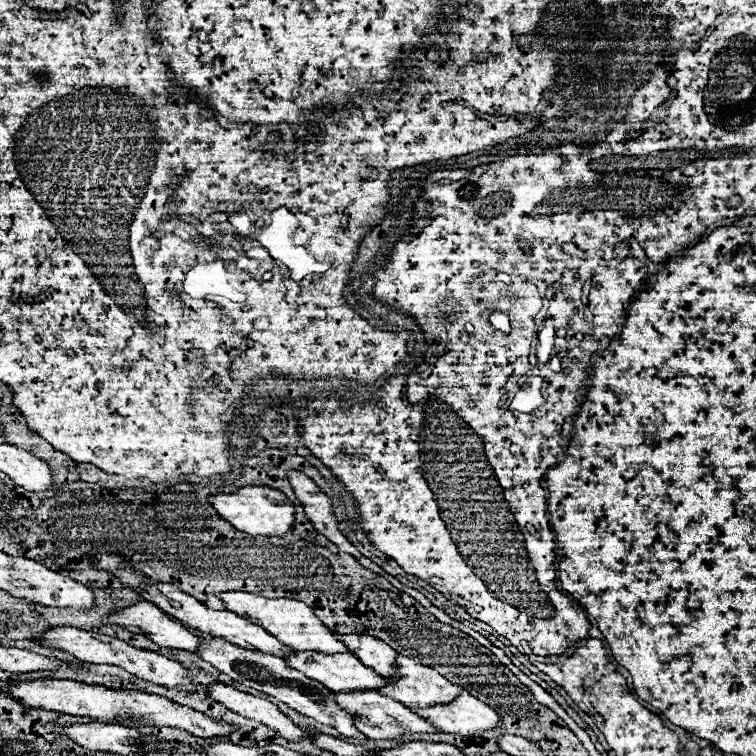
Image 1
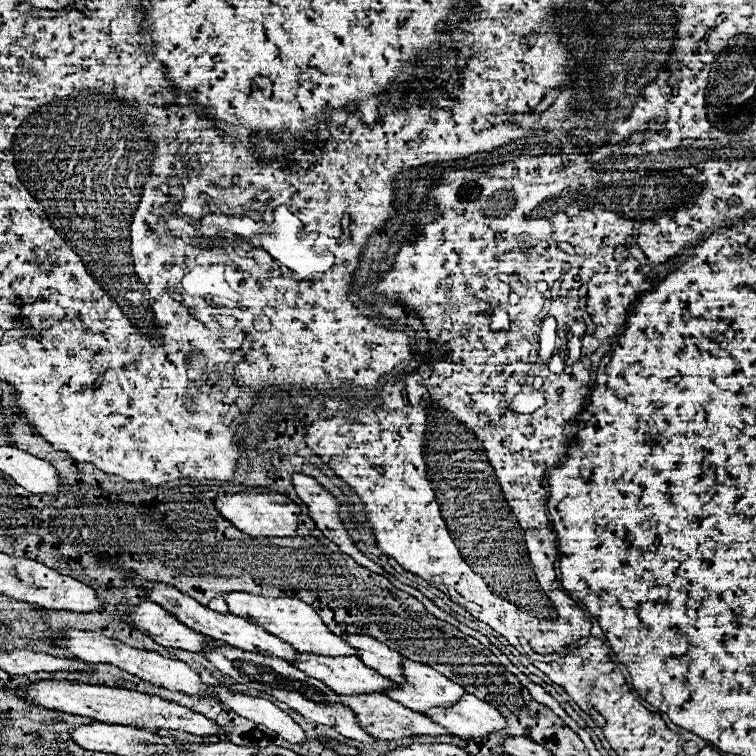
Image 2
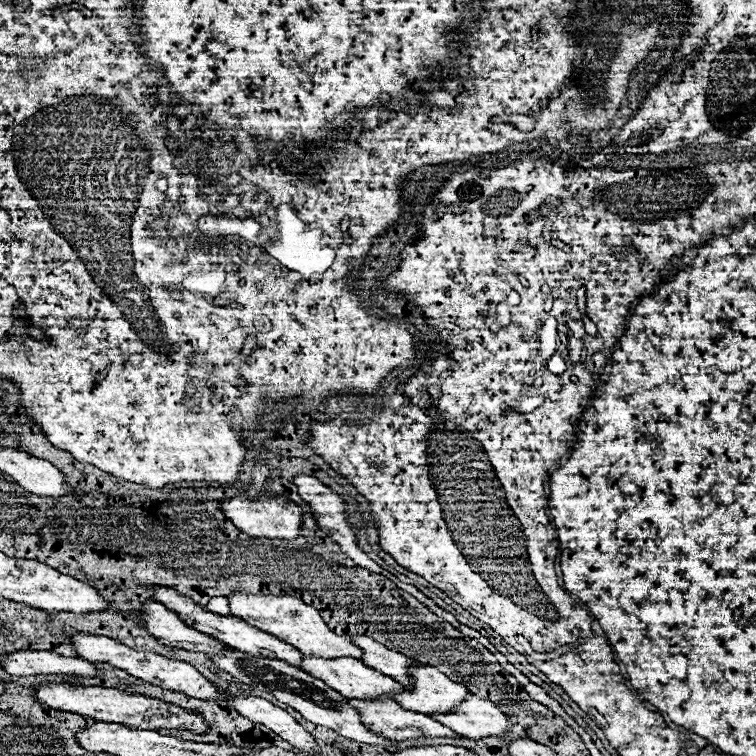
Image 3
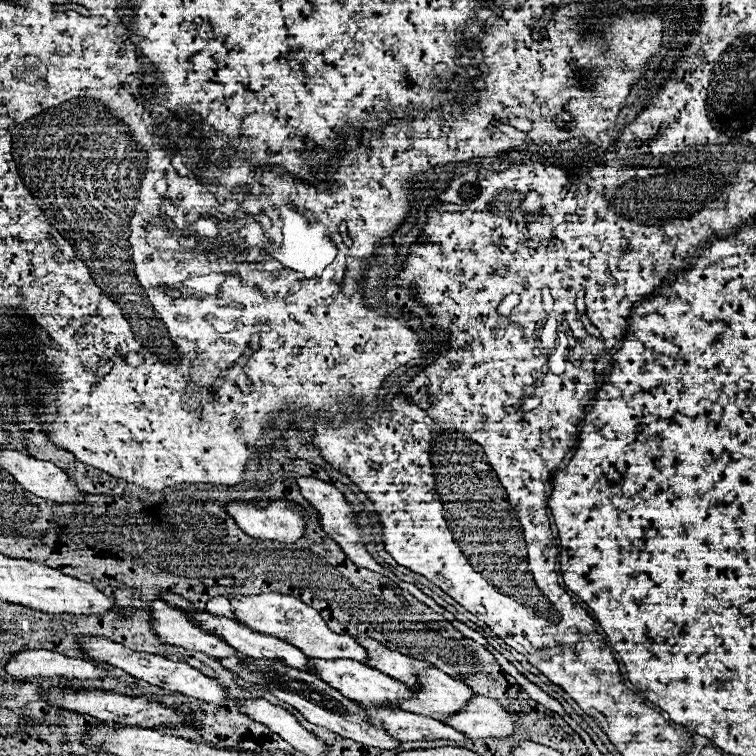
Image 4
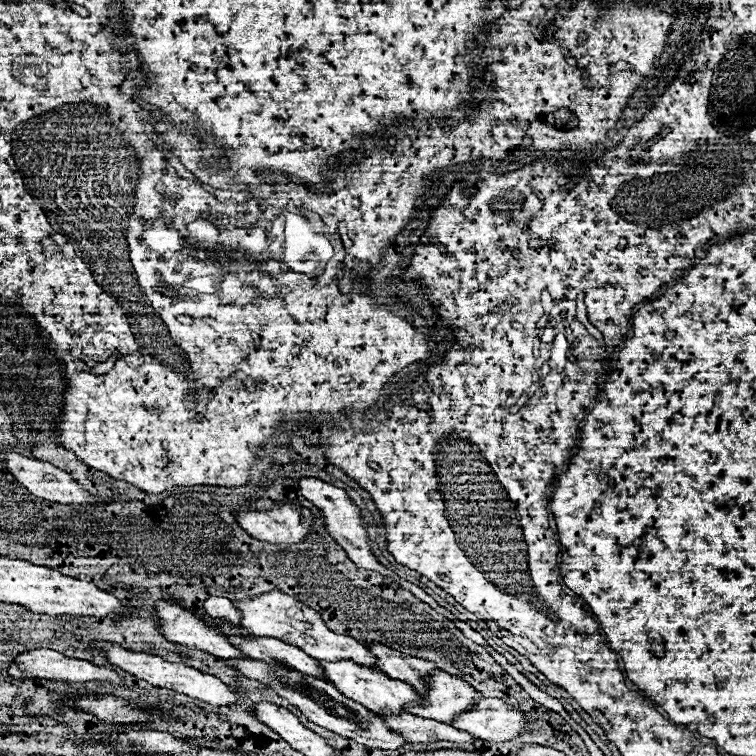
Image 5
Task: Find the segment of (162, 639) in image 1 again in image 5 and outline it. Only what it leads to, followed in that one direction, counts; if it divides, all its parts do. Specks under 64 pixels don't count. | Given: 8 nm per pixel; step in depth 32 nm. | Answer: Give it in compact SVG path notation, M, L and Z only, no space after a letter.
M160 600L156 604L158 618L162 622L162 634L168 642L176 642L194 650L210 652L218 658L248 658L240 652L230 638L216 626L208 626L204 620L196 618L182 606Z

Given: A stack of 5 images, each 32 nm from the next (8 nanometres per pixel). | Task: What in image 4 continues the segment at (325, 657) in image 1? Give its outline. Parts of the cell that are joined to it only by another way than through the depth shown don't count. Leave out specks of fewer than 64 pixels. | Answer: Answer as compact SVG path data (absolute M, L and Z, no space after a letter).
M312 658L312 666L316 666L316 676L324 682L328 682L332 688L340 690L346 698L352 698L364 706L394 706L394 708L400 708L400 704L408 698L412 698L412 690L394 680L394 678L388 678L386 674L382 674L380 670L376 668L370 668L366 664L360 664L356 660L350 660L350 658L340 658L340 660L320 660L320 658Z

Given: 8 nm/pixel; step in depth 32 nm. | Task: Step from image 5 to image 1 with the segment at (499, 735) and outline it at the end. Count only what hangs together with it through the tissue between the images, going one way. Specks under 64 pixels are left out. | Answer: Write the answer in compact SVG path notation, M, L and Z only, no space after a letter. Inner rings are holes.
M462 690L460 698L456 702L450 702L448 706L430 706L428 710L414 710L422 718L428 718L436 728L450 732L450 734L460 734L460 736L480 736L484 732L496 730L500 726L500 716L496 710L492 710L488 704L478 700L480 706L476 706L476 698ZM488 708L488 710L480 710ZM496 712L496 720L494 720Z

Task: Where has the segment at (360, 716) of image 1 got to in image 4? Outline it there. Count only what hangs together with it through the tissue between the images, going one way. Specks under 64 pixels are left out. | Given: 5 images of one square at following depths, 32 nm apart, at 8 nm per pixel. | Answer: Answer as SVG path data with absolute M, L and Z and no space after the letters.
M366 708L368 718L372 722L380 722L388 728L388 734L394 738L402 738L402 742L420 742L420 740L468 740L466 734L452 730L450 726L424 718L420 714L410 714L404 710L388 710L384 708Z

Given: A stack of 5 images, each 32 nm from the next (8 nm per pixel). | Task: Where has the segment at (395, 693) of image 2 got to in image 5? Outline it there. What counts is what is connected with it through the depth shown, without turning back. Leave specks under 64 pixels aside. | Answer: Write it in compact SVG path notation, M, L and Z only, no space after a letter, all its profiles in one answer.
M440 670L430 674L428 694L422 698L422 706L408 706L410 714L452 724L454 718L470 710L482 698L482 694L476 692L466 680Z

